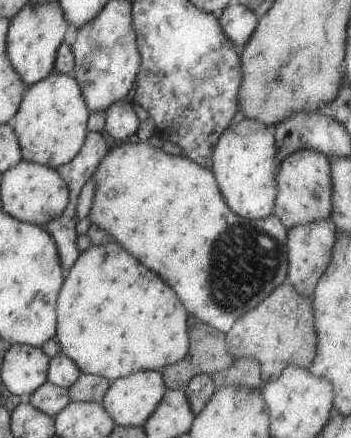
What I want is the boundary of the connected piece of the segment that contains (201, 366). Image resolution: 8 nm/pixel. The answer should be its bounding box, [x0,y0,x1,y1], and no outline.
[159,320,233,390]

